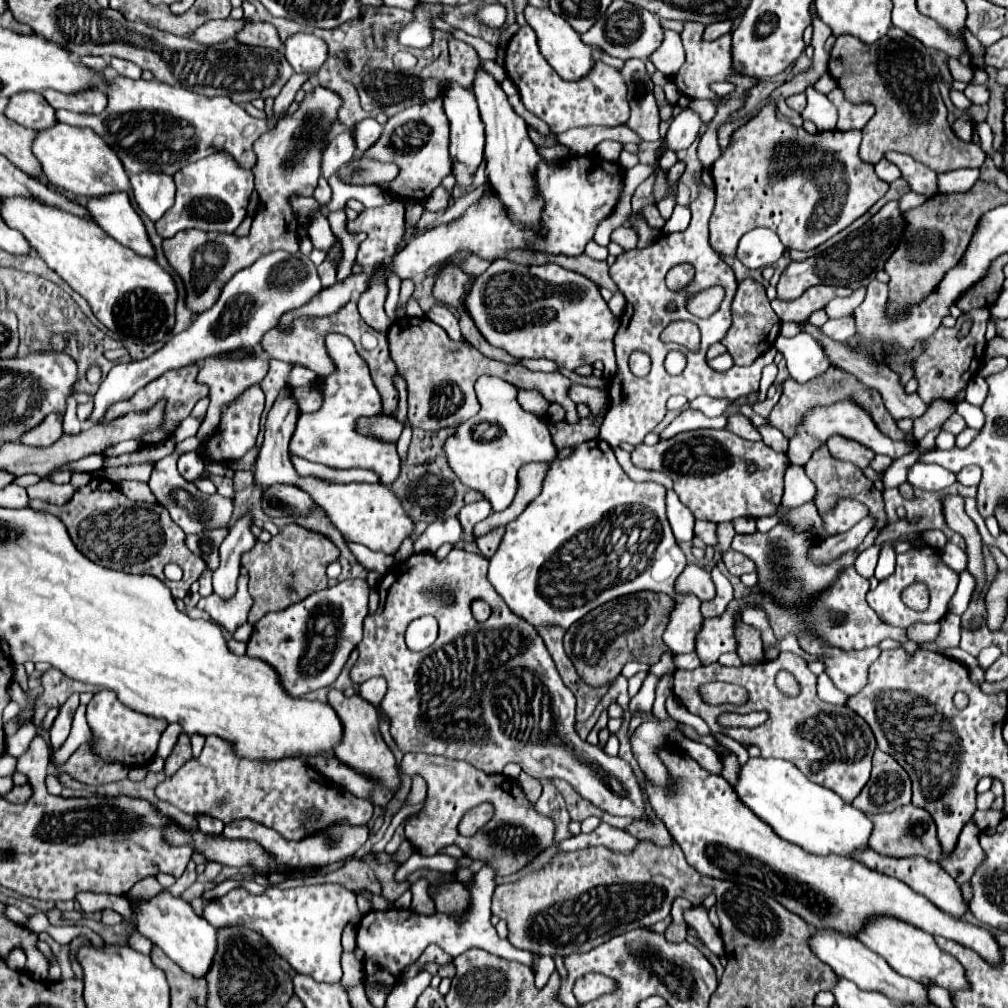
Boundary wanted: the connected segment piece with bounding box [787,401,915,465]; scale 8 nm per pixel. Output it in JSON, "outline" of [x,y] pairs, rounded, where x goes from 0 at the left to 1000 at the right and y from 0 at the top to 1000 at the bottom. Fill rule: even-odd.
{"outline":[[[832,398],[828,402],[822,402],[820,406],[807,406],[805,410],[801,410],[797,422],[793,424],[793,430],[789,432],[789,436],[783,438],[781,453],[785,461],[799,461],[801,453],[805,453],[805,449],[826,432],[842,434],[854,441],[860,441],[860,445],[864,445],[866,449],[876,449],[876,451],[882,451],[884,455],[890,455],[908,445],[908,441],[902,443],[896,438],[884,438],[882,434],[876,434],[876,430],[872,430],[864,414],[860,414],[860,410],[856,410],[856,406],[852,406],[852,402],[848,402],[846,398]]]}

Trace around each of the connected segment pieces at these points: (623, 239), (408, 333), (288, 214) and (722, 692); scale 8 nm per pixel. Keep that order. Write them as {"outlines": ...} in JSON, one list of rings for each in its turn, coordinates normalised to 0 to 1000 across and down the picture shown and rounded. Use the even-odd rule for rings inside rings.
{"outlines":[[[[614,225],[606,231],[606,239],[616,243],[620,249],[626,249],[626,247],[632,245],[632,231],[624,225]]],[[[400,314],[394,316],[384,328],[388,356],[394,362],[396,372],[404,380],[406,392],[406,420],[420,428],[432,428],[438,424],[453,424],[475,408],[475,398],[471,396],[469,382],[475,372],[491,372],[519,386],[535,386],[543,398],[557,400],[561,404],[561,417],[574,420],[570,400],[563,394],[566,378],[557,370],[529,370],[517,362],[505,362],[491,358],[475,350],[463,338],[447,338],[436,322],[424,318],[422,314]]],[[[314,84],[303,94],[291,114],[283,114],[271,130],[265,130],[261,136],[257,136],[257,140],[253,140],[255,164],[251,168],[251,174],[253,189],[257,191],[257,211],[251,215],[247,233],[235,235],[233,231],[203,231],[197,227],[186,227],[162,239],[162,247],[170,265],[184,279],[186,303],[189,305],[189,309],[201,311],[203,307],[207,307],[215,299],[217,287],[221,287],[221,283],[237,267],[249,263],[263,251],[275,247],[293,251],[293,241],[297,241],[295,213],[289,207],[287,197],[291,193],[311,195],[311,189],[318,176],[316,166],[320,146],[326,140],[328,126],[336,122],[334,112],[338,106],[340,98],[332,90]]],[[[705,678],[695,684],[695,689],[701,697],[711,699],[711,697],[737,697],[741,693],[739,686],[731,680],[721,680],[721,678]]]]}

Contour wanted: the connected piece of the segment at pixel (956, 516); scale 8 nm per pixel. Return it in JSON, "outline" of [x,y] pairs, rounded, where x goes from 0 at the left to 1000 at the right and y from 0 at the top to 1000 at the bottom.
{"outline":[[[936,491],[934,499],[936,499],[938,519],[941,521],[941,525],[955,531],[955,535],[959,539],[959,553],[961,553],[959,564],[969,576],[969,582],[967,582],[967,590],[969,590],[973,586],[973,582],[975,582],[975,576],[977,576],[973,531],[971,531],[967,519],[961,515],[961,511],[955,505],[955,493],[951,493],[951,491]]]}

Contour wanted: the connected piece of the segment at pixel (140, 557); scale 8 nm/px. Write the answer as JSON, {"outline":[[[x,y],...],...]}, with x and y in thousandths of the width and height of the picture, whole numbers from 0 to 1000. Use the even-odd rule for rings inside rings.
{"outline":[[[92,473],[88,481],[78,483],[72,495],[63,503],[55,503],[37,495],[33,495],[29,501],[35,507],[45,507],[59,513],[64,519],[74,543],[92,559],[124,568],[148,568],[160,574],[176,594],[182,594],[188,588],[189,578],[195,576],[203,564],[203,557],[184,543],[184,529],[170,517],[162,501],[128,497],[122,493],[118,483],[108,479],[104,473]],[[166,559],[176,559],[182,564],[180,576],[170,578],[164,574],[162,563]]]}

